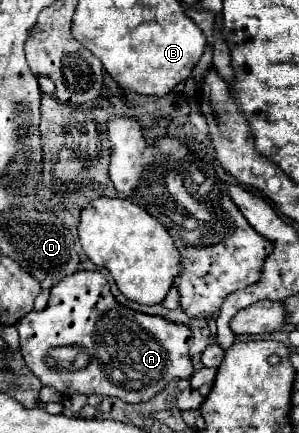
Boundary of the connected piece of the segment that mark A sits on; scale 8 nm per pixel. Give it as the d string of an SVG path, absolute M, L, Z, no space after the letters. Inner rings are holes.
M76 271L72 277L64 277L60 283L56 283L50 289L50 297L48 297L48 305L42 311L32 311L26 317L22 317L18 323L18 333L20 333L20 349L22 349L22 357L26 359L26 365L32 369L32 373L44 383L54 387L56 391L60 391L62 395L74 395L74 393L84 393L84 395L108 395L108 397L116 397L120 401L126 403L142 403L142 401L150 401L154 395L158 395L170 381L174 379L188 379L194 373L192 367L192 359L190 359L190 345L192 345L192 329L188 325L182 323L172 323L164 317L158 315L146 315L140 311L132 311L124 305L120 305L114 295L110 293L110 285L104 279L104 275L100 275L98 271Z

